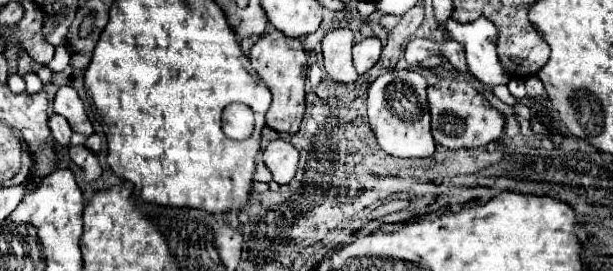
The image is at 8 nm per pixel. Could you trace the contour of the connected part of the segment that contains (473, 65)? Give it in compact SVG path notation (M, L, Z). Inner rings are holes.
M479 17L473 23L457 23L455 19L447 21L447 35L449 39L455 39L465 45L465 59L469 73L485 83L487 87L497 87L497 85L507 85L509 83L509 73L501 67L499 55L497 55L497 45L491 41L499 33L495 25L483 17Z

